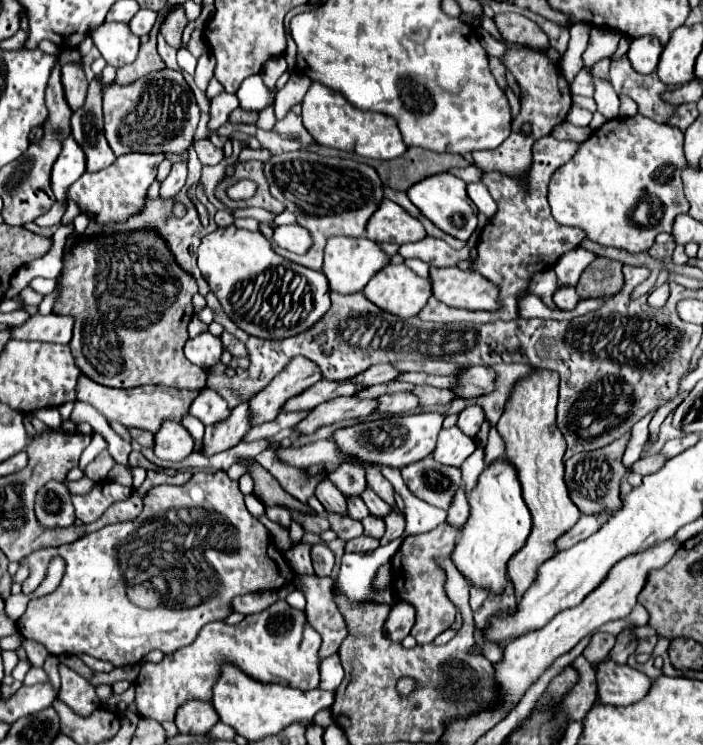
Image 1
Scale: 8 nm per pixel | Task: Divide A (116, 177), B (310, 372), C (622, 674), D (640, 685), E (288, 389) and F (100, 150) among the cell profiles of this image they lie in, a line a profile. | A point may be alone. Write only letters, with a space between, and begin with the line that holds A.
A
B E
C D
F

